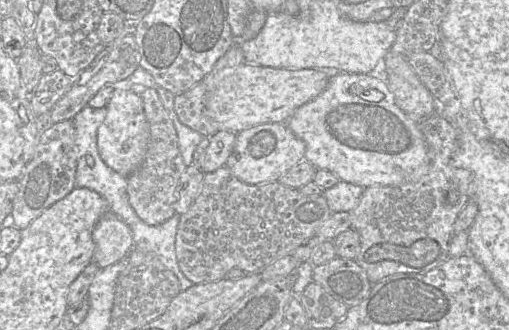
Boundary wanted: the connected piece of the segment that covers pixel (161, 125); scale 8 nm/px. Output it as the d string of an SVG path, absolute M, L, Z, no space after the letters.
M146 88L141 98L149 124L149 142L144 161L127 177L127 193L129 203L138 217L148 225L157 226L176 213L174 209L176 190L186 165L179 150L174 123L165 110L157 91Z

